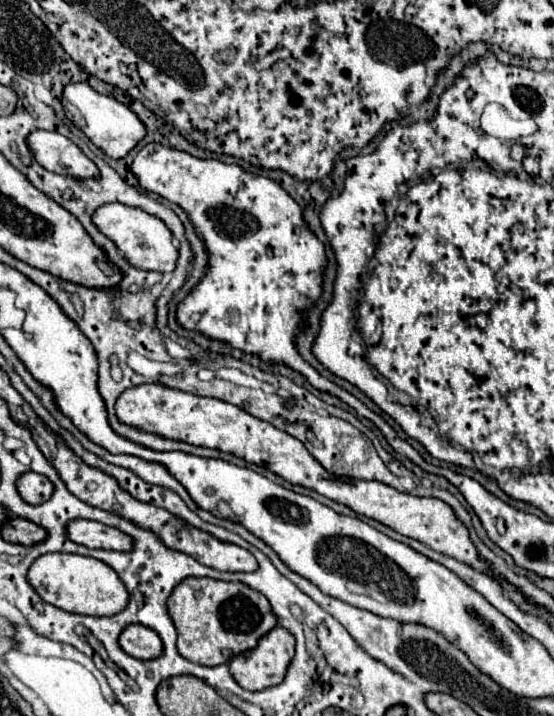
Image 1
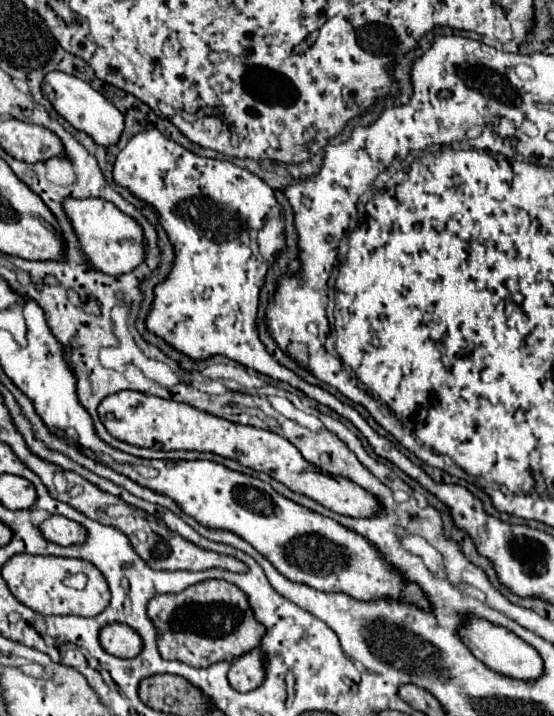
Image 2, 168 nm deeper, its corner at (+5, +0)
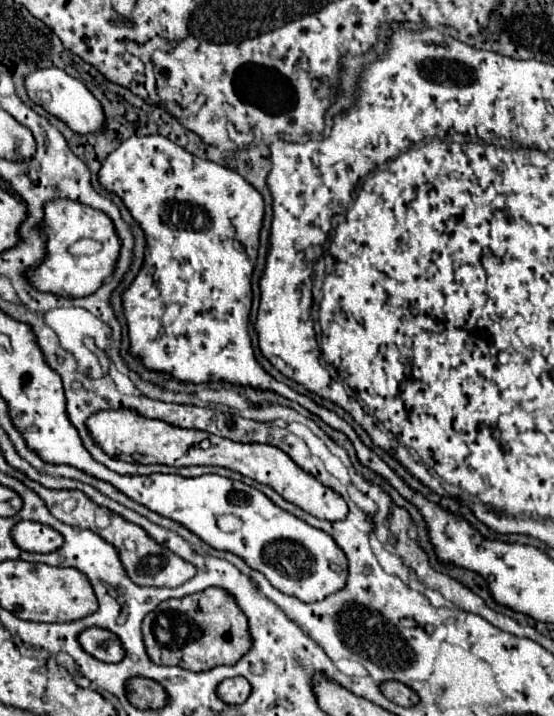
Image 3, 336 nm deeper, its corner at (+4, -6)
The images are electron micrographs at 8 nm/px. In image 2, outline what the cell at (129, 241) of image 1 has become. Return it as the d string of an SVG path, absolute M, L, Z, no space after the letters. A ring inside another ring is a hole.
M68 199L64 201L64 209L80 237L80 245L84 255L88 257L94 269L100 269L108 275L122 275L134 271L146 259L144 247L144 231L142 227L122 213L116 205L104 199Z

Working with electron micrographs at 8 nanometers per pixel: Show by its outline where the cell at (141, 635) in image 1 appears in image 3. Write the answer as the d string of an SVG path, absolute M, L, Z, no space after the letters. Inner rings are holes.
M89 627L79 633L77 637L83 651L87 651L91 657L105 661L105 663L119 663L123 659L121 641L111 631L105 631L101 627Z

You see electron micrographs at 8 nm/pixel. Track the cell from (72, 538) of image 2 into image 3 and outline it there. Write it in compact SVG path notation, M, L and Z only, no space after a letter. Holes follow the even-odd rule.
M19 521L11 529L15 545L29 553L51 553L61 547L61 535L51 527L45 527L35 521Z

